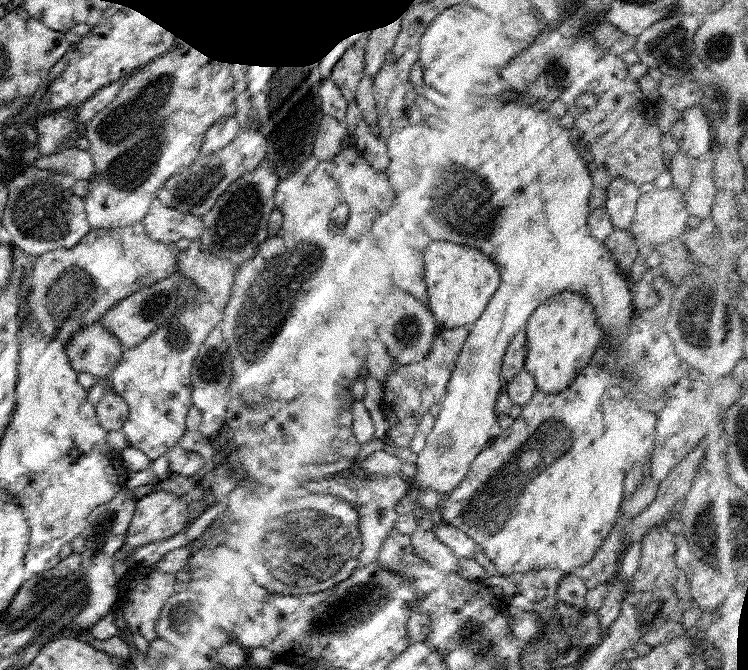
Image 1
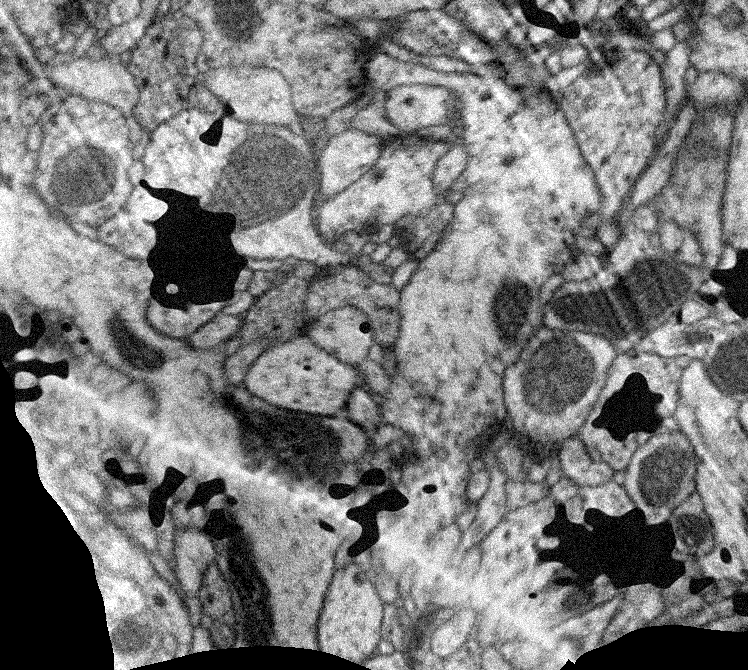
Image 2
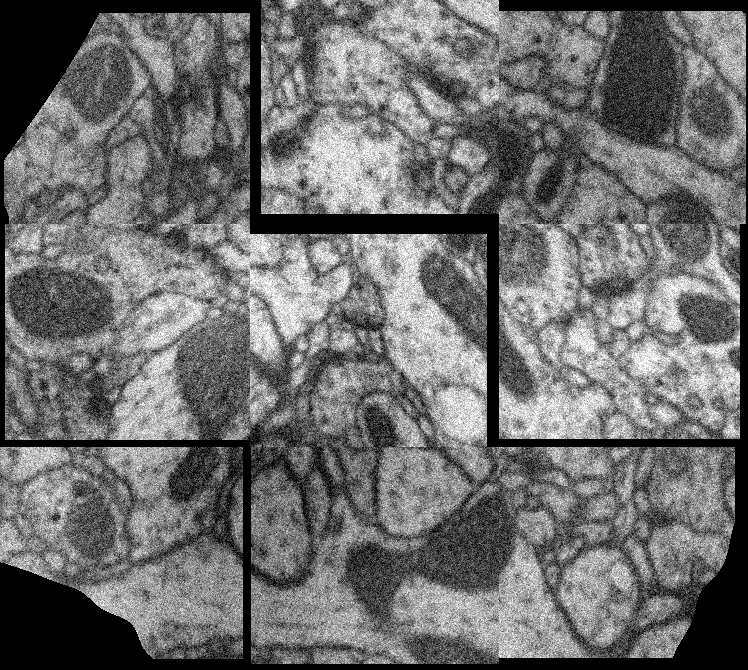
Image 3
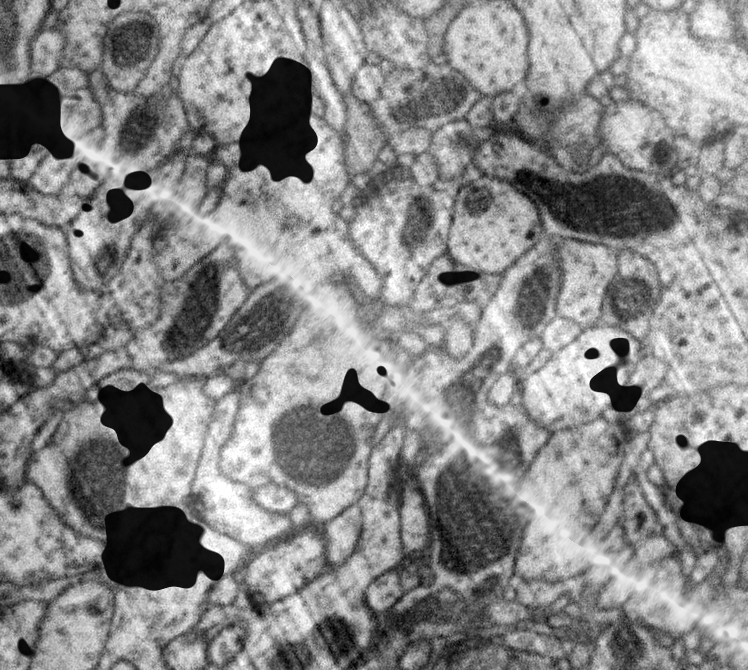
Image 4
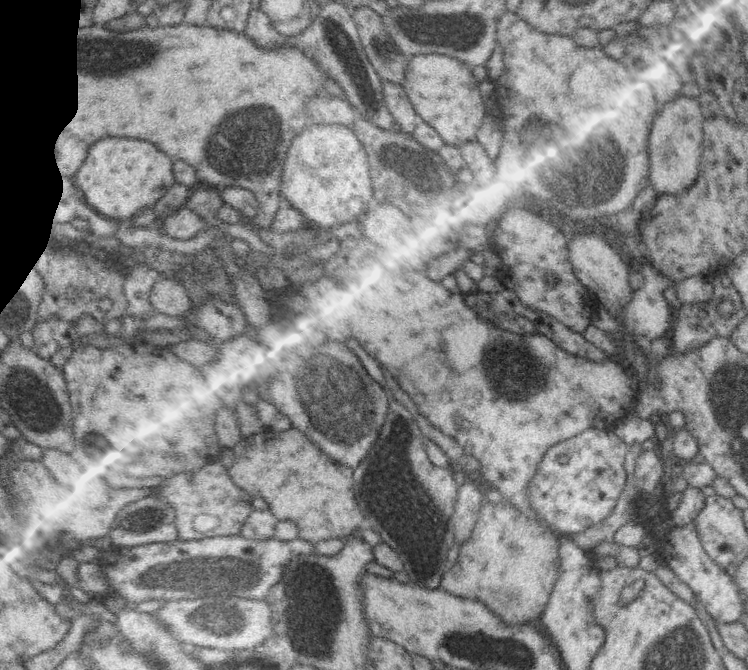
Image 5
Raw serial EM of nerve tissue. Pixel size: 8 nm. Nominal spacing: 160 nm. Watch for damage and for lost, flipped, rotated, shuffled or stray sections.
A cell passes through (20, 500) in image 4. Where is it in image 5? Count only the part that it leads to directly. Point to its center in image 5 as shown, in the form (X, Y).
(570, 614)

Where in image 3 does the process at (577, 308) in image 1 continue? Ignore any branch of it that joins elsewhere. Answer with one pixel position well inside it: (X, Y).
(268, 521)

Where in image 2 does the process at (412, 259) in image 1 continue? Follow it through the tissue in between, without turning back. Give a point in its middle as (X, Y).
(363, 412)

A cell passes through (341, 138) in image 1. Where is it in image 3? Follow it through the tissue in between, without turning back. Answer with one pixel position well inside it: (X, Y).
(618, 431)

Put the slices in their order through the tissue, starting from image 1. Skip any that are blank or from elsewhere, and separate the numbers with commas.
1, 3, 2, 5, 4

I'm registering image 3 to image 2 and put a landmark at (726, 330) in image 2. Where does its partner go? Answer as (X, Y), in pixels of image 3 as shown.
(593, 105)

